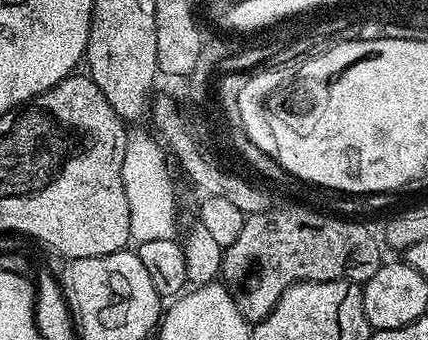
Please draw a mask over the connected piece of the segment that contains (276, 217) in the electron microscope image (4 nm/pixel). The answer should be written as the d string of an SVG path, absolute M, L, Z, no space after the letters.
M281 207L278 211L260 211L246 218L239 237L235 237L230 247L224 248L220 278L233 294L242 317L260 321L268 317L271 309L275 309L279 297L283 297L286 289L296 283L345 279L348 283L365 284L371 277L375 277L382 265L381 251L383 247L378 236L376 239L361 223L352 223L349 219L332 219L329 215L308 211L305 207Z

